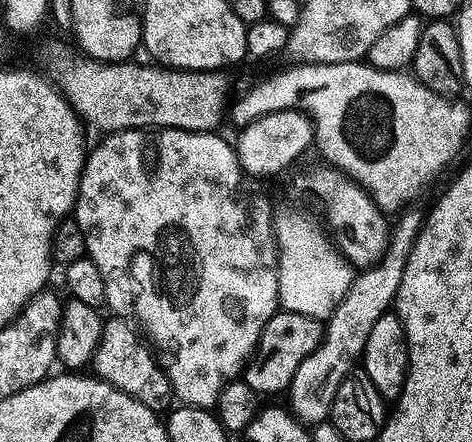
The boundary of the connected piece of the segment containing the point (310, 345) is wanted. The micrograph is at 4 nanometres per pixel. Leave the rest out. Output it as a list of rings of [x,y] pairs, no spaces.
[[[279,309],[264,324],[264,332],[260,336],[258,346],[244,371],[244,380],[248,388],[255,390],[260,396],[266,394],[285,395],[292,384],[292,376],[296,376],[296,368],[316,352],[322,343],[324,326],[321,321],[312,316],[300,316],[300,312]]]

